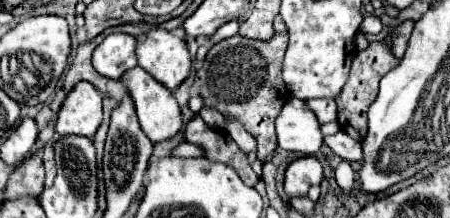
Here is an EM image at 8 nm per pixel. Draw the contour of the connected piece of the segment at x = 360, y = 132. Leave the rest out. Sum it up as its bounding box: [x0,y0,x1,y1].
[337,41,397,141]

